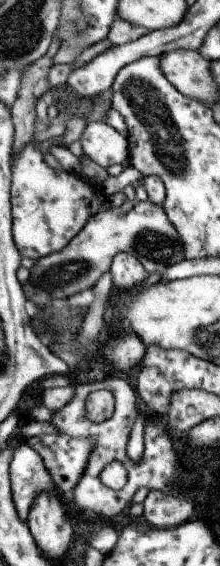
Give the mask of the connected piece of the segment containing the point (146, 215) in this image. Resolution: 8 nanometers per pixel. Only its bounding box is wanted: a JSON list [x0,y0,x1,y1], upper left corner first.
[23,198,185,307]

